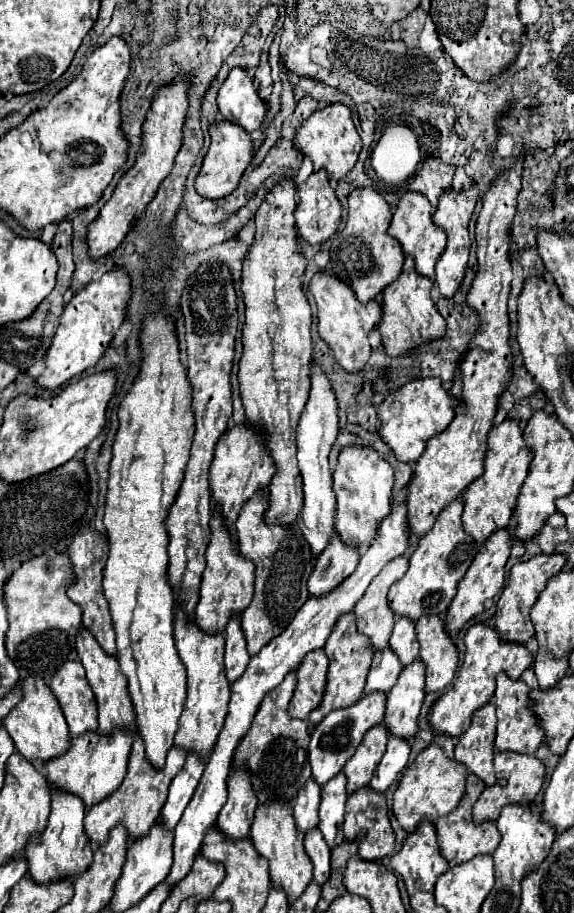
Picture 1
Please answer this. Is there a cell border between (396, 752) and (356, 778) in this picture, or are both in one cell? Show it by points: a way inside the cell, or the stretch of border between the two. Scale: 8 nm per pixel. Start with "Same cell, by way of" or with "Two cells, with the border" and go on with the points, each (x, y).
Two cells, with the border (368, 786), (371, 777), (373, 776), (374, 770), (378, 767), (378, 764), (380, 764), (382, 758), (384, 757), (384, 754), (386, 753), (389, 736)

